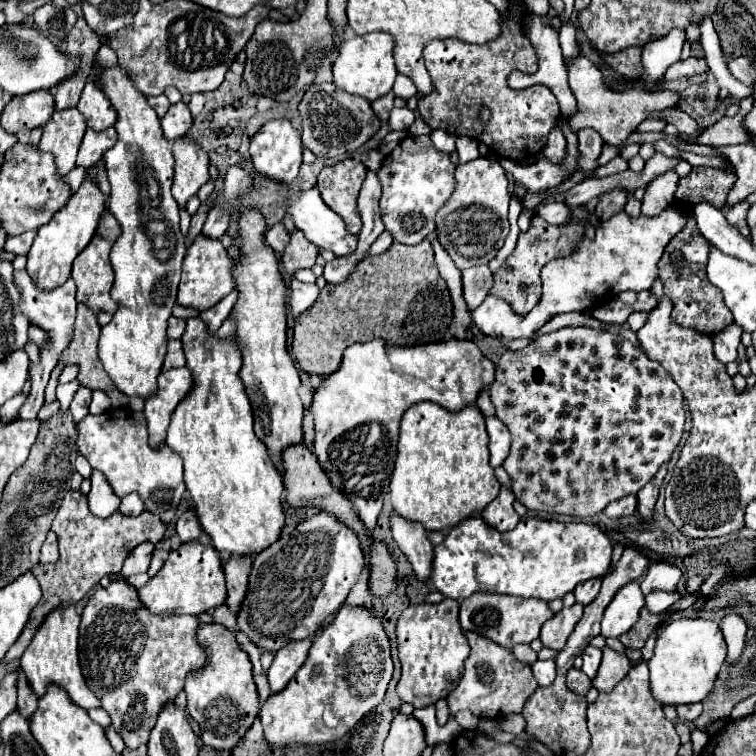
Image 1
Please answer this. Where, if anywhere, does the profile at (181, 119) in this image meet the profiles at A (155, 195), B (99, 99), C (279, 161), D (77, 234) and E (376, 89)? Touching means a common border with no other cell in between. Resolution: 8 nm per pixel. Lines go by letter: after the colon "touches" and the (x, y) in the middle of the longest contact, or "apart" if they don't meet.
A: touches (162, 131)
B: apart
C: apart
D: apart
E: apart

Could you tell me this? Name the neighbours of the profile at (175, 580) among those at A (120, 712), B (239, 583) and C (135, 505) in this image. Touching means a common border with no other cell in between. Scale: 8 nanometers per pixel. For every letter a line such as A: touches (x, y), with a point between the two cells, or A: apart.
A: touches (161, 614)
B: touches (225, 581)
C: apart

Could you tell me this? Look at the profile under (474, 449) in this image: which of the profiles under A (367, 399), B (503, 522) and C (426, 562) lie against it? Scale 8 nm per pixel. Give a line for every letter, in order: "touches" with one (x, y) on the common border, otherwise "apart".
A: touches (399, 429)
B: touches (492, 500)
C: touches (411, 521)

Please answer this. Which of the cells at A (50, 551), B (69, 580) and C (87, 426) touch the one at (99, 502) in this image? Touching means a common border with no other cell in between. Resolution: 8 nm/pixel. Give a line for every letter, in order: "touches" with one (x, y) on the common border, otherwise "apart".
A: apart
B: touches (96, 515)
C: touches (108, 482)

